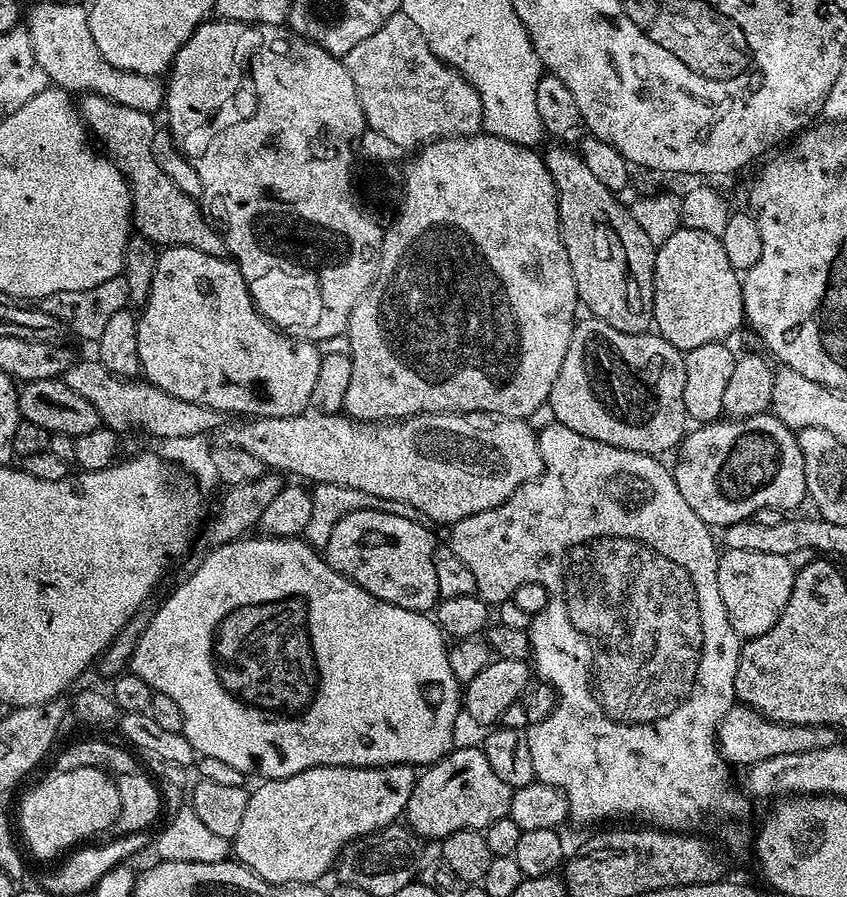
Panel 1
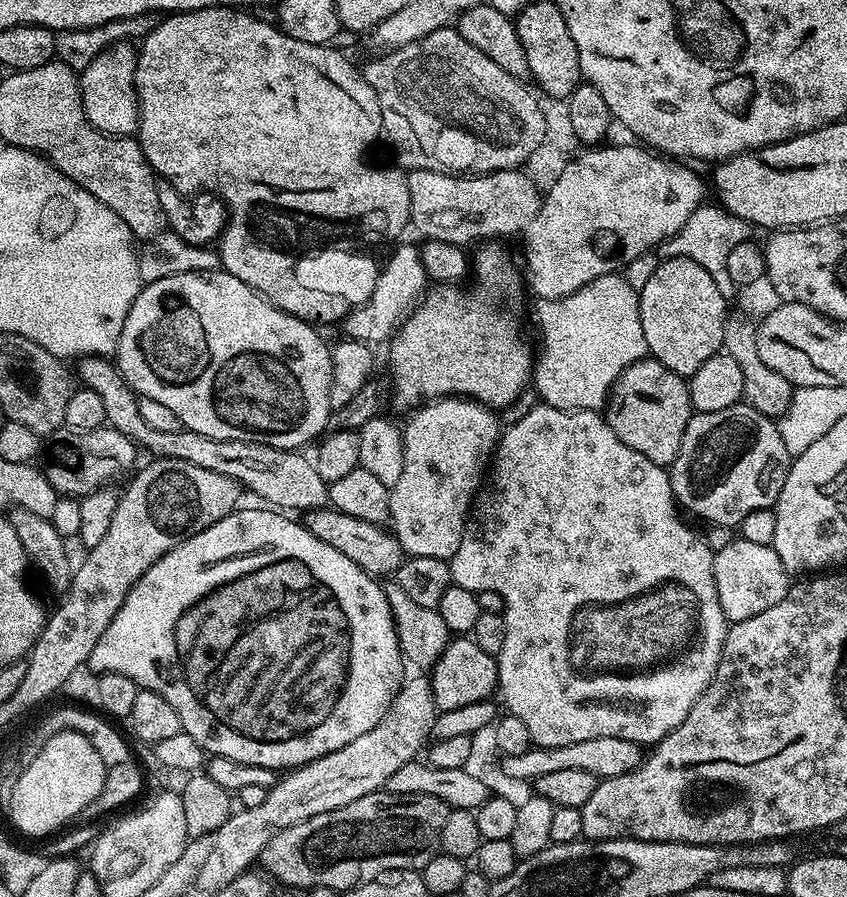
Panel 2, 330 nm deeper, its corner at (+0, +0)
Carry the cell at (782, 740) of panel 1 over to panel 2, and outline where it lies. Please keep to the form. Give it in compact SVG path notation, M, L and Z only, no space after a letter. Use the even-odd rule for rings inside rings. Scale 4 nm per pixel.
M586 738L586 742L570 742L570 746L553 748L534 746L526 750L526 754L510 754L499 762L501 770L510 779L535 782L538 778L542 778L542 774L554 774L557 770L586 770L586 774L594 774L600 780L618 778L618 774L626 774L637 768L641 759L641 745L630 742L626 738Z

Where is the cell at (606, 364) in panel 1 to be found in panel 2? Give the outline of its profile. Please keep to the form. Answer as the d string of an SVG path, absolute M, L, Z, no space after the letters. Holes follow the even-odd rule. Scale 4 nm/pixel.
M645 358L634 361L612 384L608 393L606 419L608 428L618 434L630 450L638 450L650 462L670 466L682 446L682 434L694 415L687 379L674 370L666 370L662 362Z

